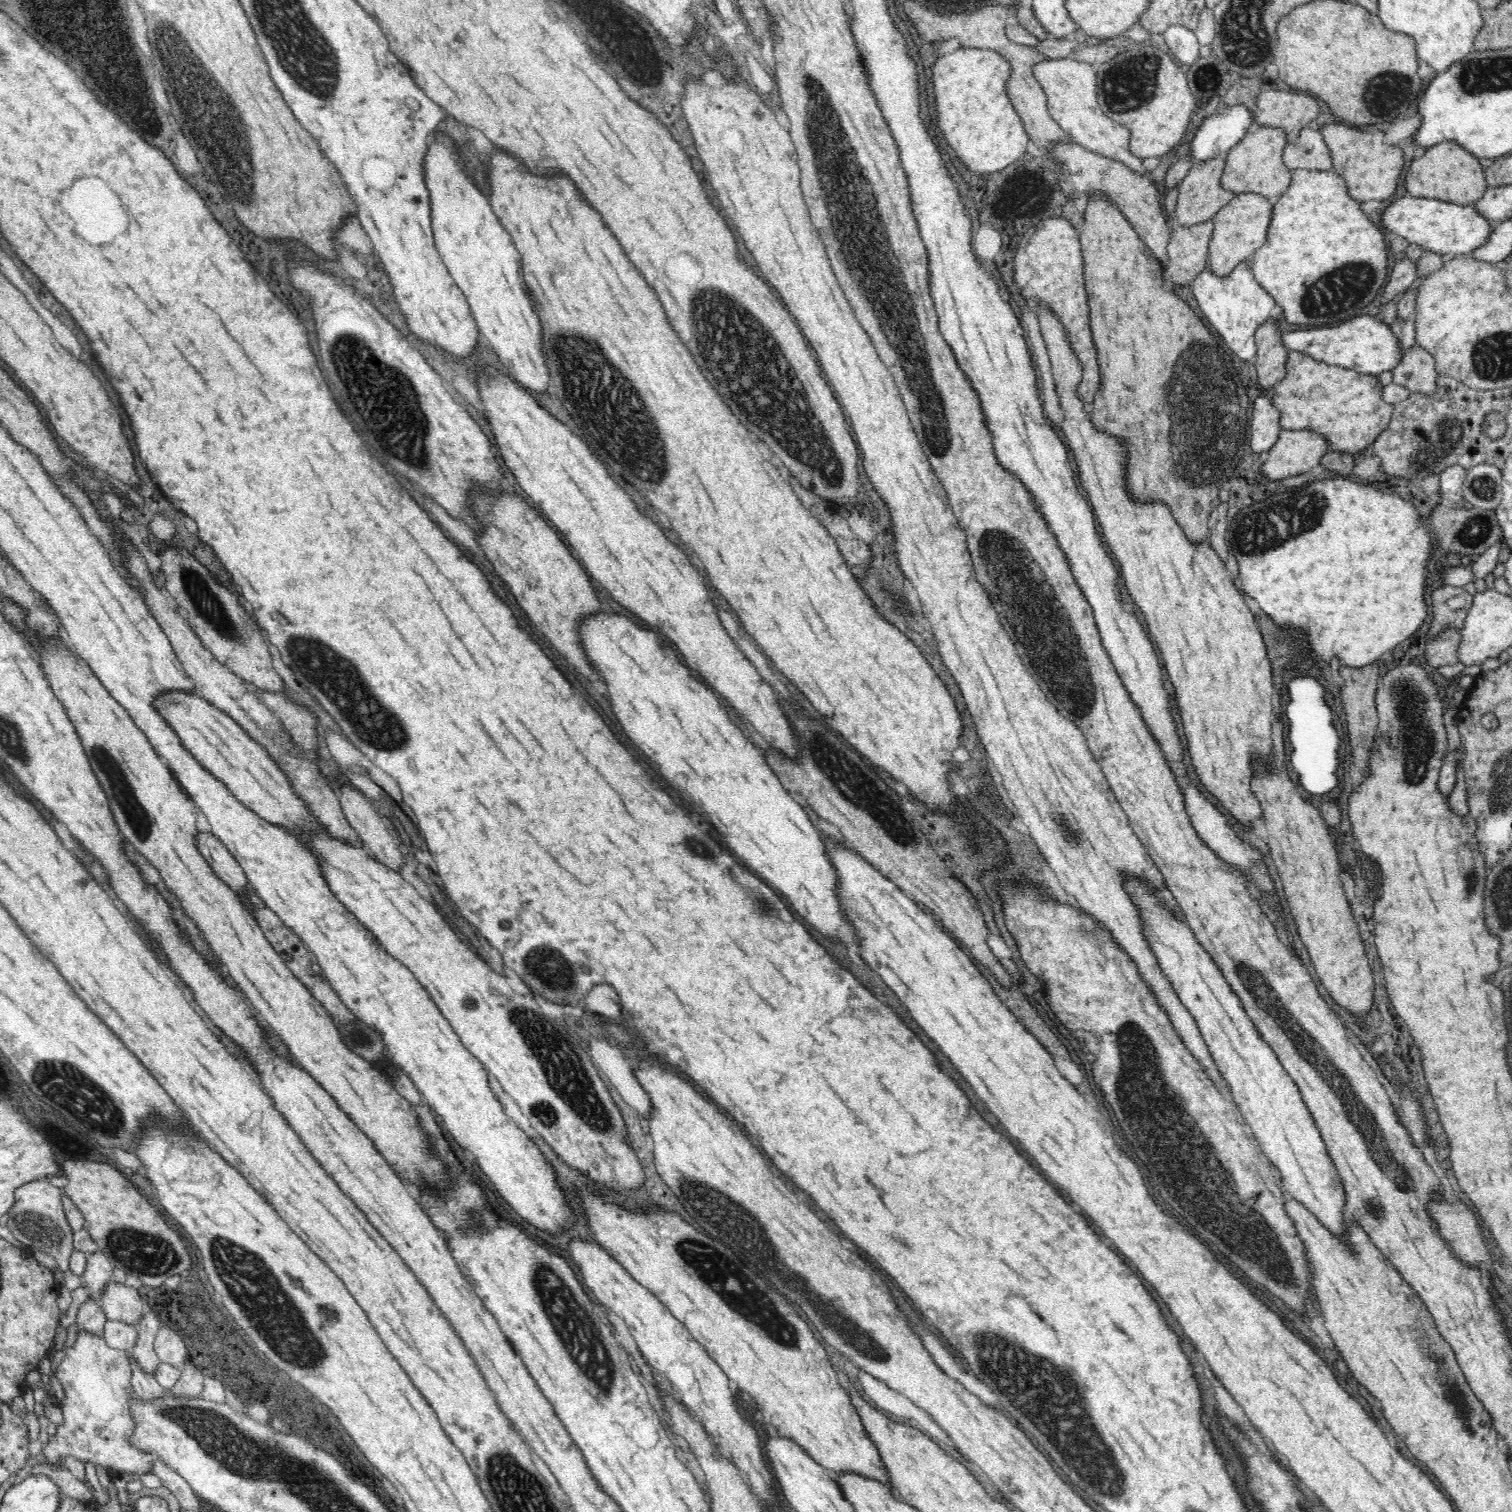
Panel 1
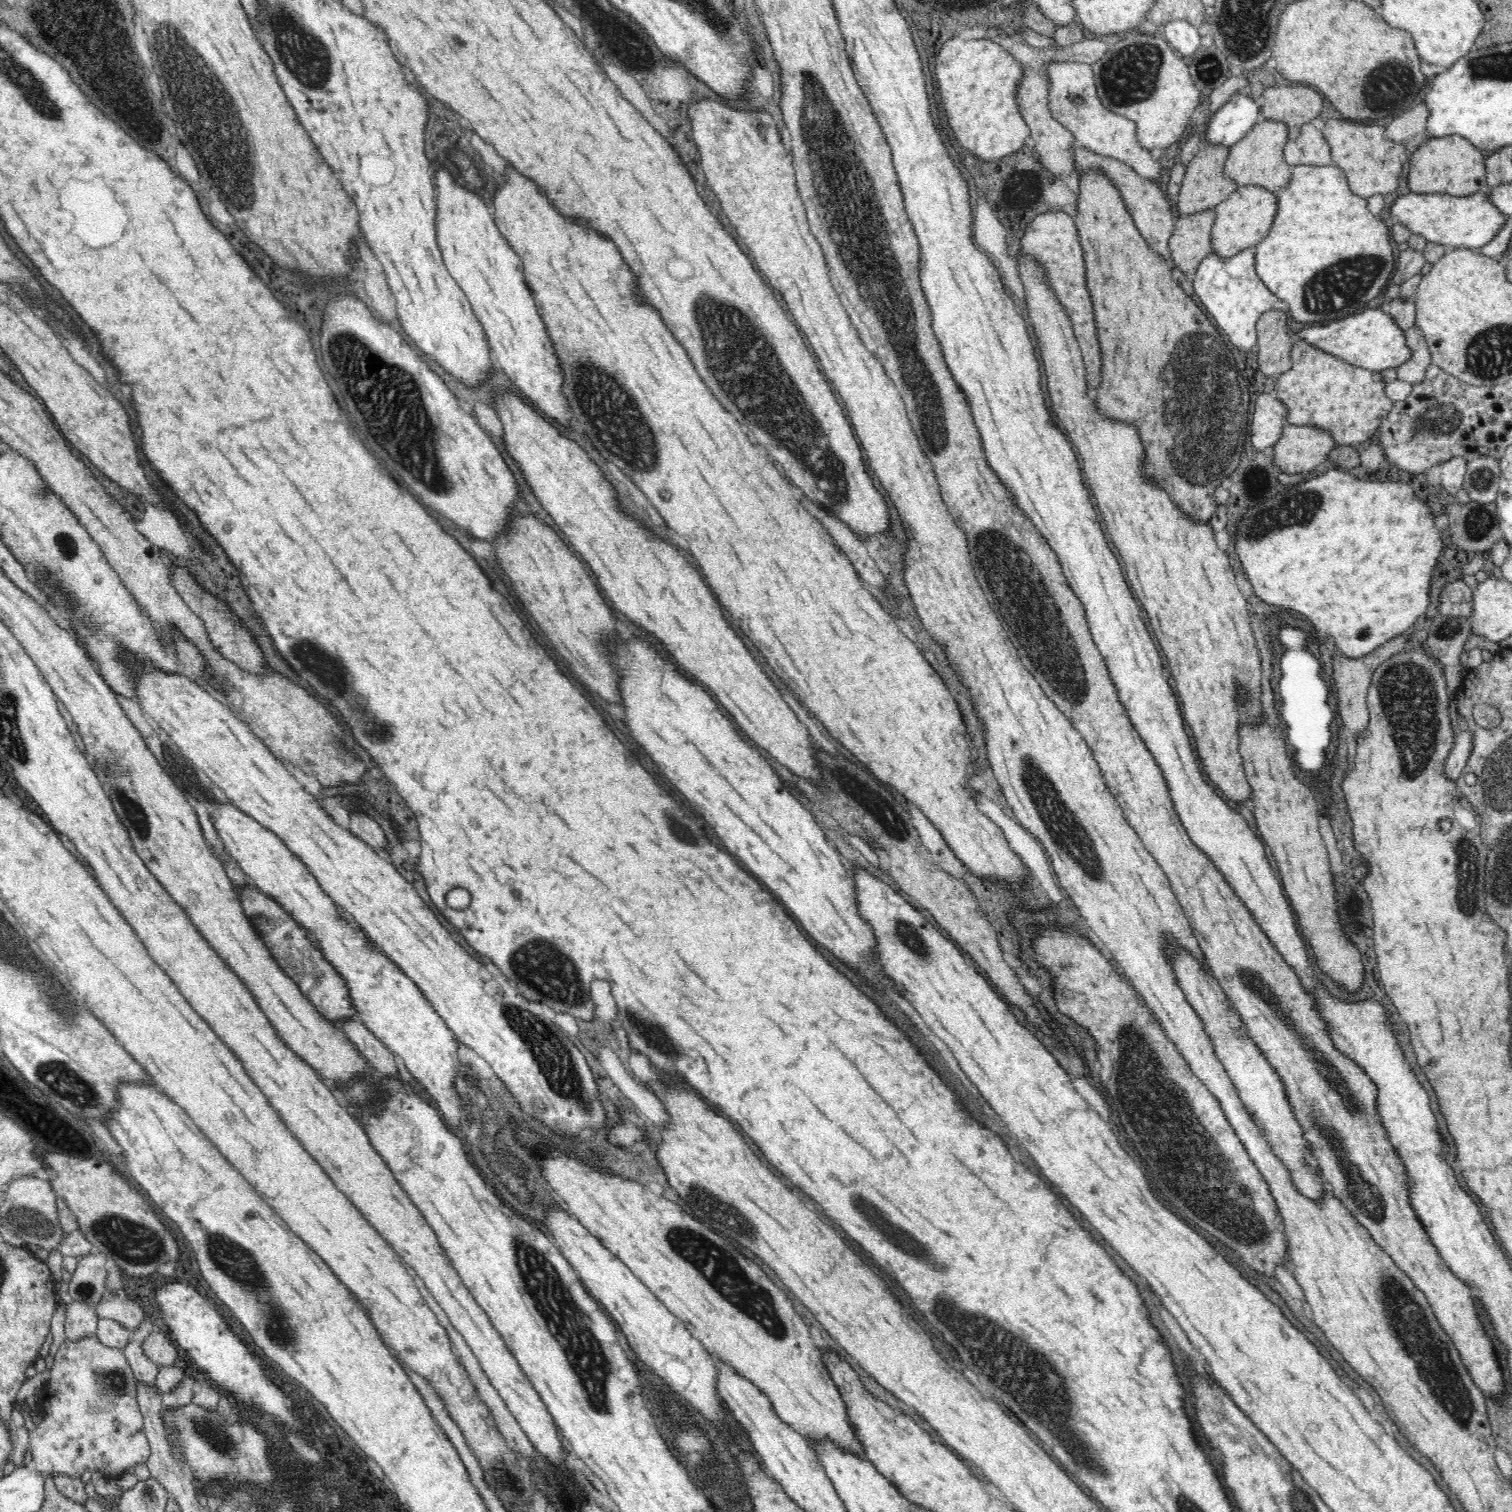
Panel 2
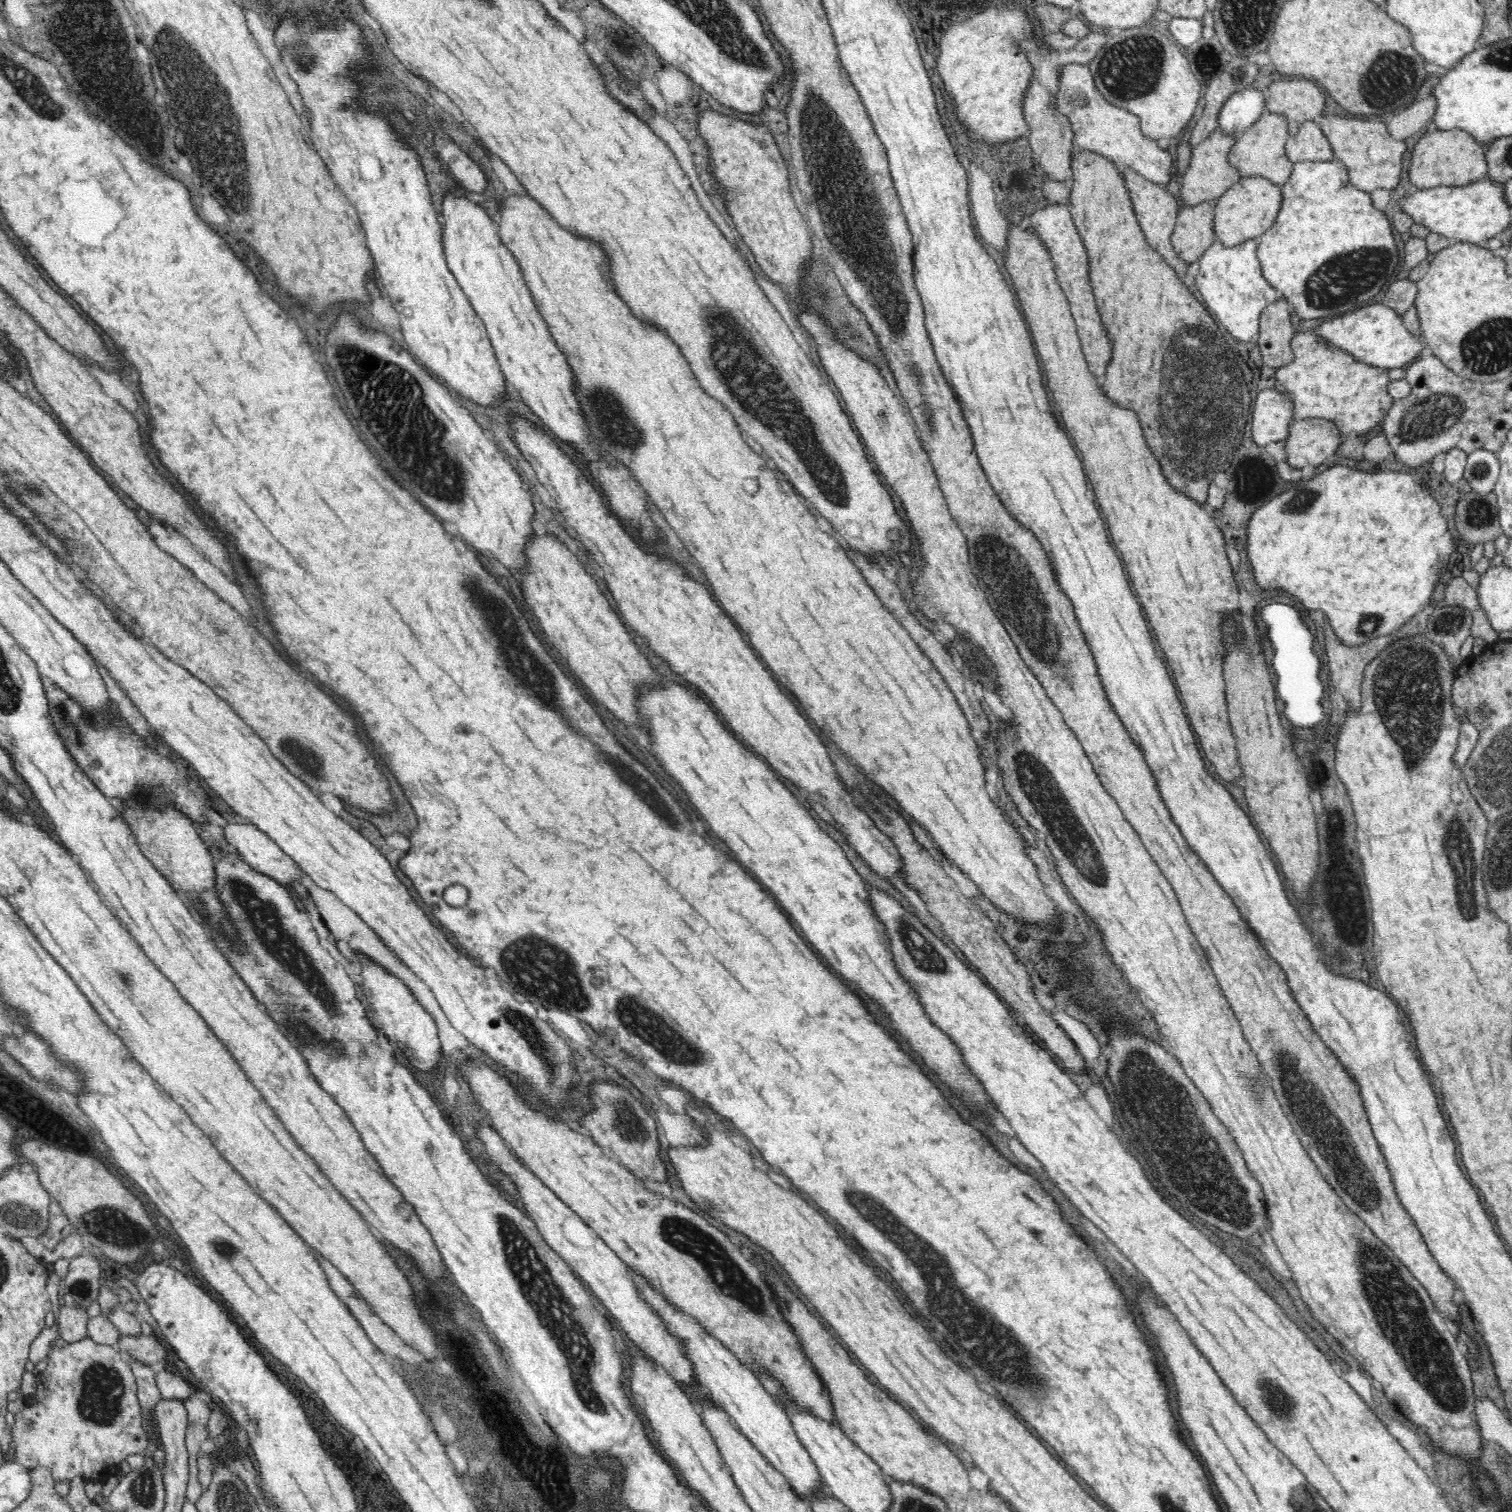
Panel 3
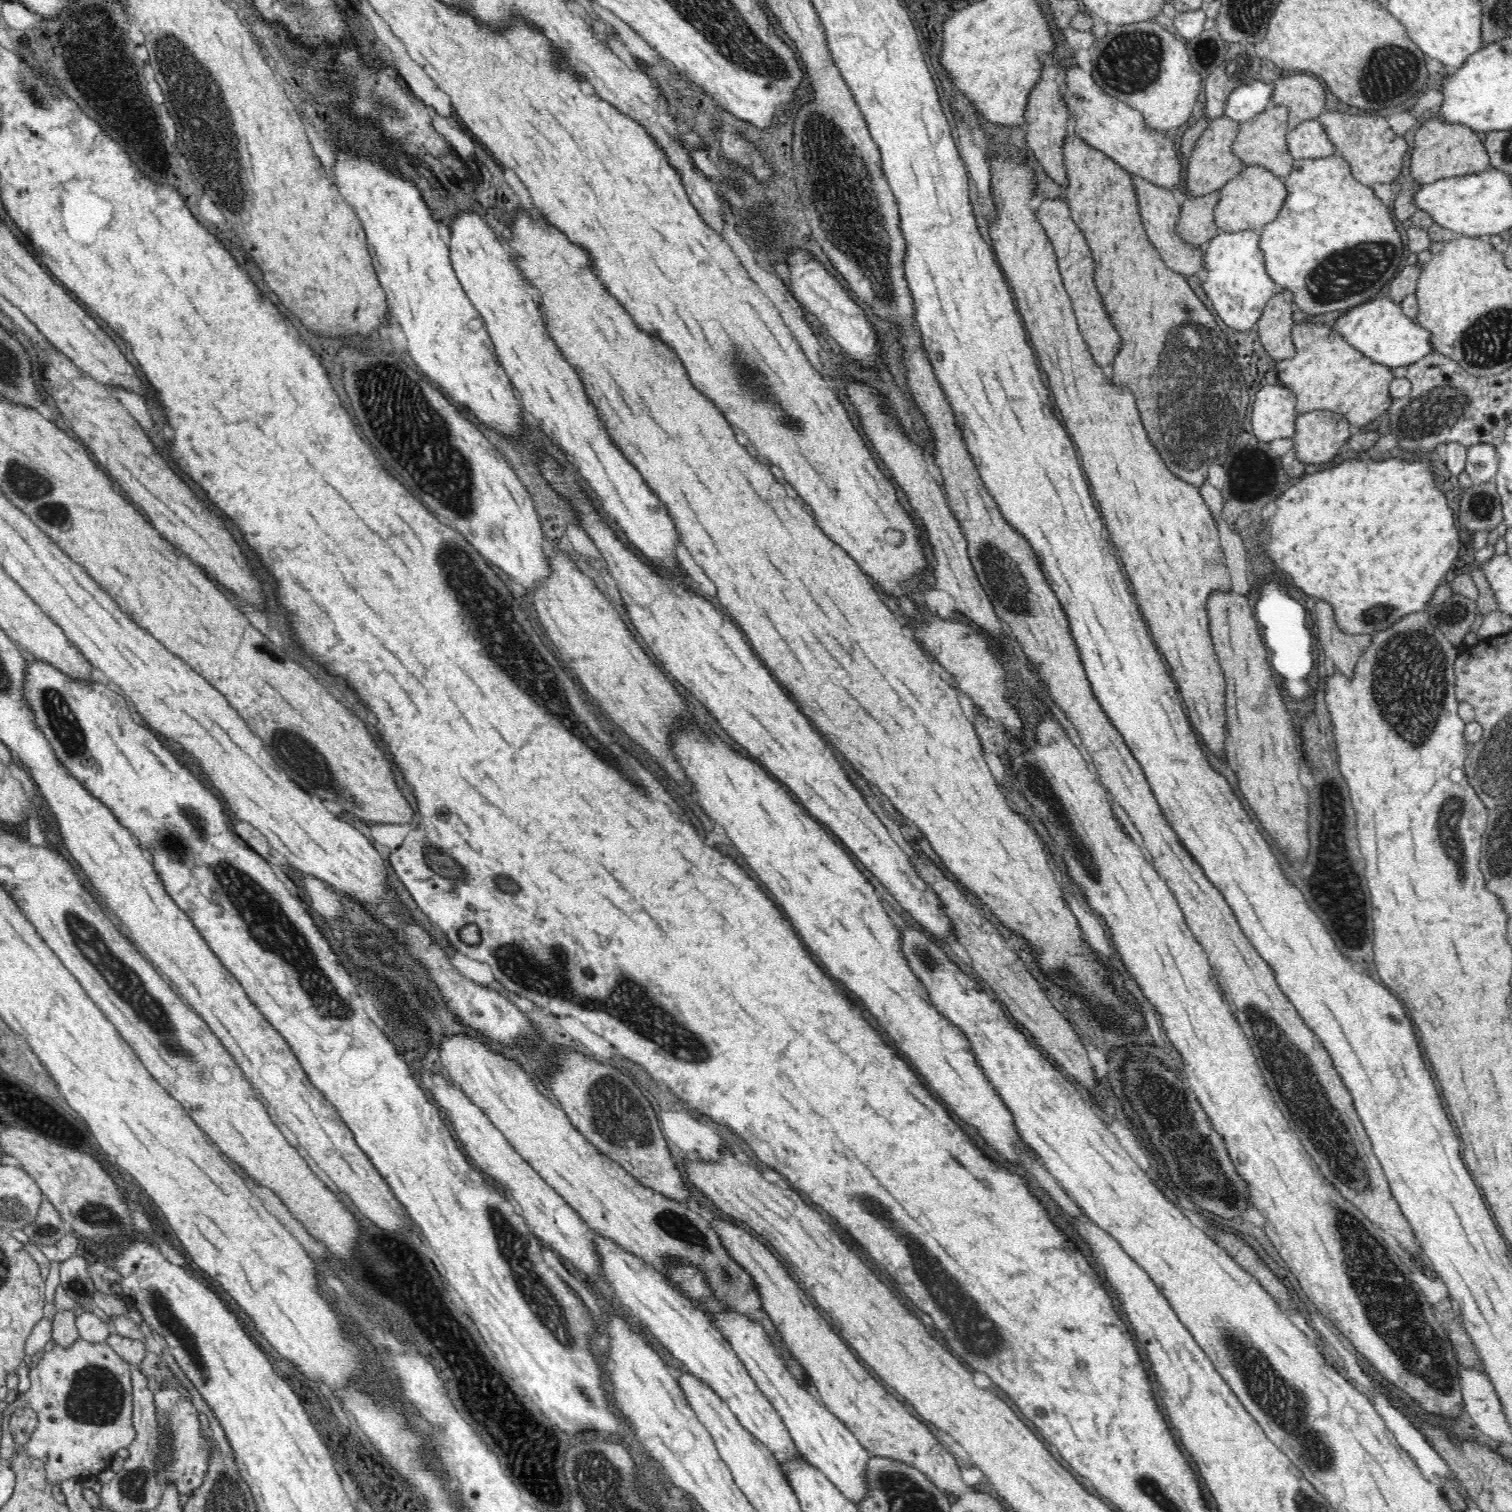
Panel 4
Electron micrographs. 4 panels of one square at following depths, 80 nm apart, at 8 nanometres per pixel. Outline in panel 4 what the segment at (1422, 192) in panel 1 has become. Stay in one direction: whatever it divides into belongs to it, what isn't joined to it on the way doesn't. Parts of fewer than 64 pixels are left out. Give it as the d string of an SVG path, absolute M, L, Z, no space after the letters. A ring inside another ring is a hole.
M1438 118L1424 122L1424 126L1416 132L1416 146L1412 150L1410 175L1418 185L1428 185L1438 179L1453 176L1476 175L1490 168L1491 160L1483 146L1480 134L1464 124L1442 124Z

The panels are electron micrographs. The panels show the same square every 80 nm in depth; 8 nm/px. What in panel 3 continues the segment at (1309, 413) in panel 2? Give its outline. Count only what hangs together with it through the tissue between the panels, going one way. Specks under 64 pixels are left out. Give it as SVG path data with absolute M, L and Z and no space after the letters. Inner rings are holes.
M1298 332L1292 336L1291 349L1294 353L1293 361L1286 366L1277 367L1275 370L1275 388L1288 394L1288 398L1294 403L1294 419L1302 418L1326 418L1335 422L1339 427L1340 434L1345 440L1349 436L1360 436L1380 427L1387 410L1392 406L1394 400L1389 396L1387 386L1392 382L1388 377L1387 369L1378 366L1368 366L1360 362L1342 350L1339 346L1332 346L1323 338L1314 336L1312 332Z

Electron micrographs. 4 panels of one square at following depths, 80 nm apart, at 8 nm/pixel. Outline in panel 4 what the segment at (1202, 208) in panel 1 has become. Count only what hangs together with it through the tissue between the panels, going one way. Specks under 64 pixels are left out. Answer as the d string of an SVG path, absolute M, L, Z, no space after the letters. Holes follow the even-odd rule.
M1218 116L1213 124L1204 130L1188 159L1186 170L1186 190L1188 195L1204 195L1212 191L1221 191L1230 179L1234 179L1244 167L1243 162L1232 152L1231 147L1235 142L1240 124L1231 116Z

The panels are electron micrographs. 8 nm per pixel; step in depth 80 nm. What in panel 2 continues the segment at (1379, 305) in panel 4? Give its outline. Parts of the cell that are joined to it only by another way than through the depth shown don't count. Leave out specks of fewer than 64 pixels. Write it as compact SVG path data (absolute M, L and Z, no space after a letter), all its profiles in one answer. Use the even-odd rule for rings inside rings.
M1384 307L1358 312L1354 316L1329 321L1315 327L1303 328L1297 333L1297 337L1307 338L1308 343L1314 343L1320 350L1330 351L1332 355L1338 355L1352 366L1367 367L1372 371L1395 369L1410 358L1405 333L1394 324L1394 319Z

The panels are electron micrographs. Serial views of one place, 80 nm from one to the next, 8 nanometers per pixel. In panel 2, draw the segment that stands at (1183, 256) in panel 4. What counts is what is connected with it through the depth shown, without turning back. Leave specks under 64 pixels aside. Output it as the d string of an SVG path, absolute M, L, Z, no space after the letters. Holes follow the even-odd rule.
M1074 147L1074 172L1077 172L1076 166L1102 166L1104 171L1108 172L1111 180L1115 182L1116 189L1122 194L1123 201L1126 203L1127 209L1131 213L1131 217L1143 235L1144 240L1148 243L1148 247L1154 250L1166 262L1172 262L1172 256L1169 248L1169 240L1175 229L1174 216L1170 210L1170 202L1166 200L1164 192L1160 189L1159 183L1154 182L1150 178L1144 179L1139 176L1131 166L1125 162L1117 161L1108 157L1101 157L1094 152L1084 150L1082 147Z

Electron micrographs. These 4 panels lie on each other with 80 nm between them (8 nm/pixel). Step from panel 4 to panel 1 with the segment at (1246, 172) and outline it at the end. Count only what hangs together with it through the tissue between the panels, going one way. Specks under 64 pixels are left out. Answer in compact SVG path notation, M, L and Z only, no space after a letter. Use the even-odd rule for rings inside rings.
M1242 192L1236 194L1226 206L1222 206L1212 219L1214 223L1212 238L1209 242L1207 266L1216 274L1226 275L1238 263L1250 260L1267 239L1267 230L1271 221L1273 200L1262 194Z

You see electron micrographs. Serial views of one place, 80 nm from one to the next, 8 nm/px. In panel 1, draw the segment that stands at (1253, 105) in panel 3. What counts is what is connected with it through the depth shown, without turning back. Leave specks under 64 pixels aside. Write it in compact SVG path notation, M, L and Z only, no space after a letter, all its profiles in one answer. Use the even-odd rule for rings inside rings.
M1222 106L1216 116L1204 120L1187 152L1194 162L1202 162L1216 156L1225 158L1229 151L1240 143L1250 124L1254 122L1254 116L1250 116L1246 106Z

